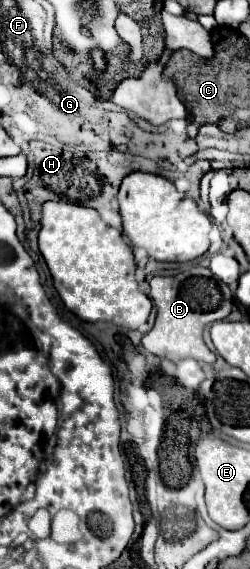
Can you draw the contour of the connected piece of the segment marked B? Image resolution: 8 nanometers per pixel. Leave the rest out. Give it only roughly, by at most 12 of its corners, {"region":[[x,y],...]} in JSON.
{"region":[[153,276],[149,354],[215,362],[203,330],[229,316],[215,276]]}

